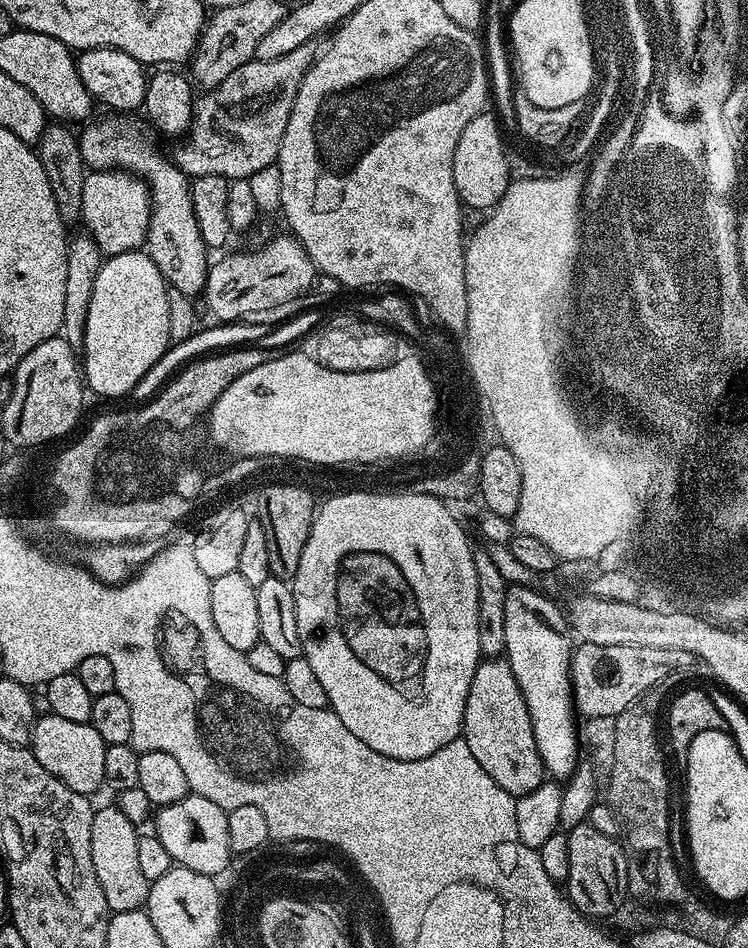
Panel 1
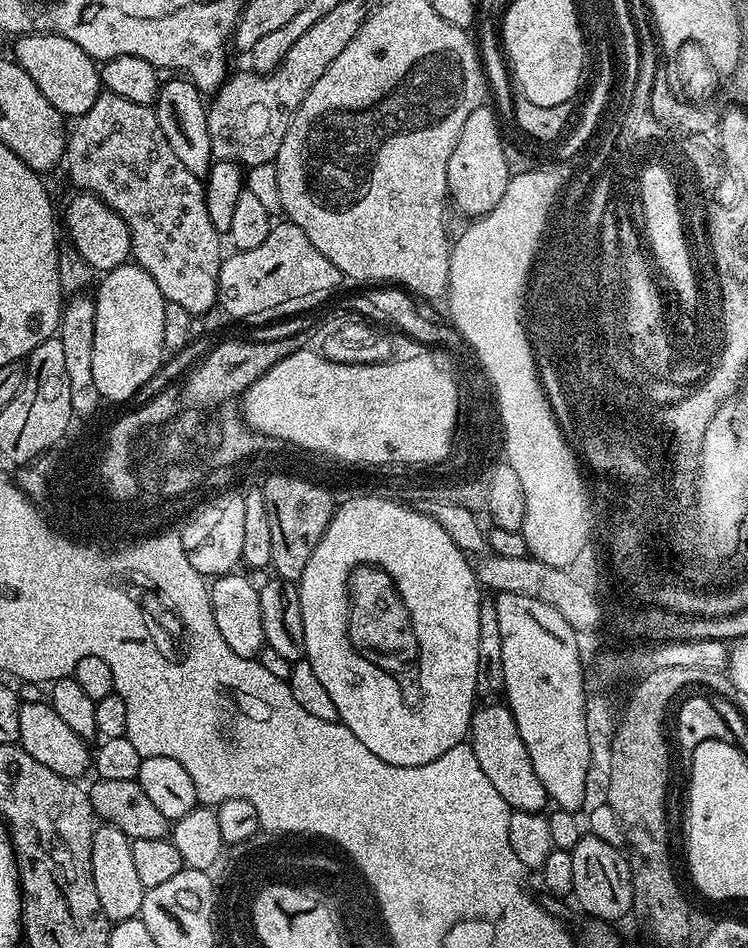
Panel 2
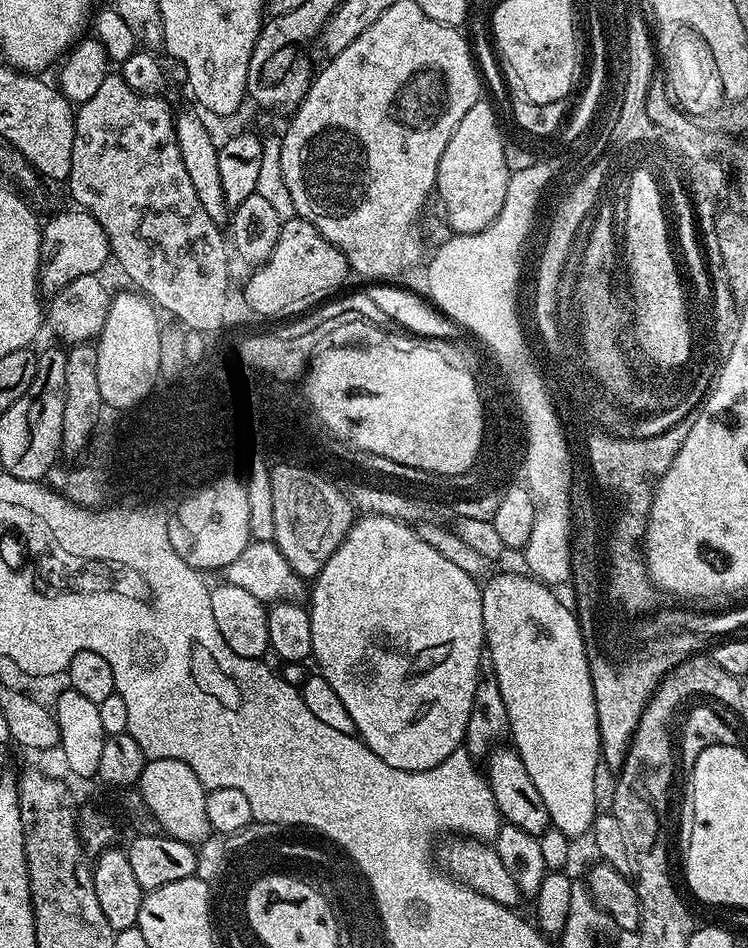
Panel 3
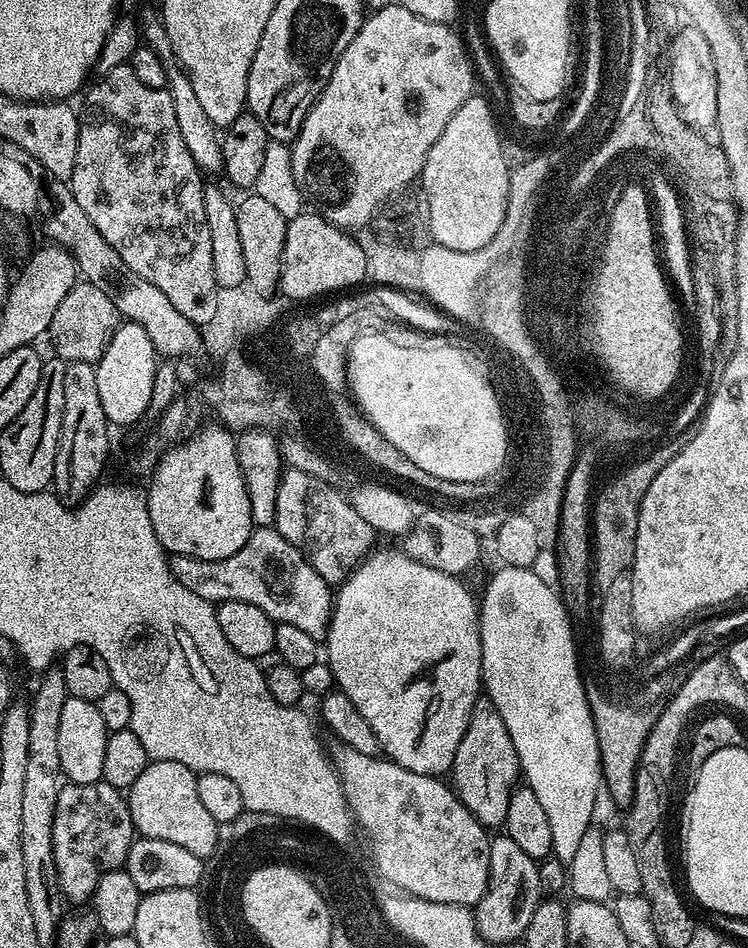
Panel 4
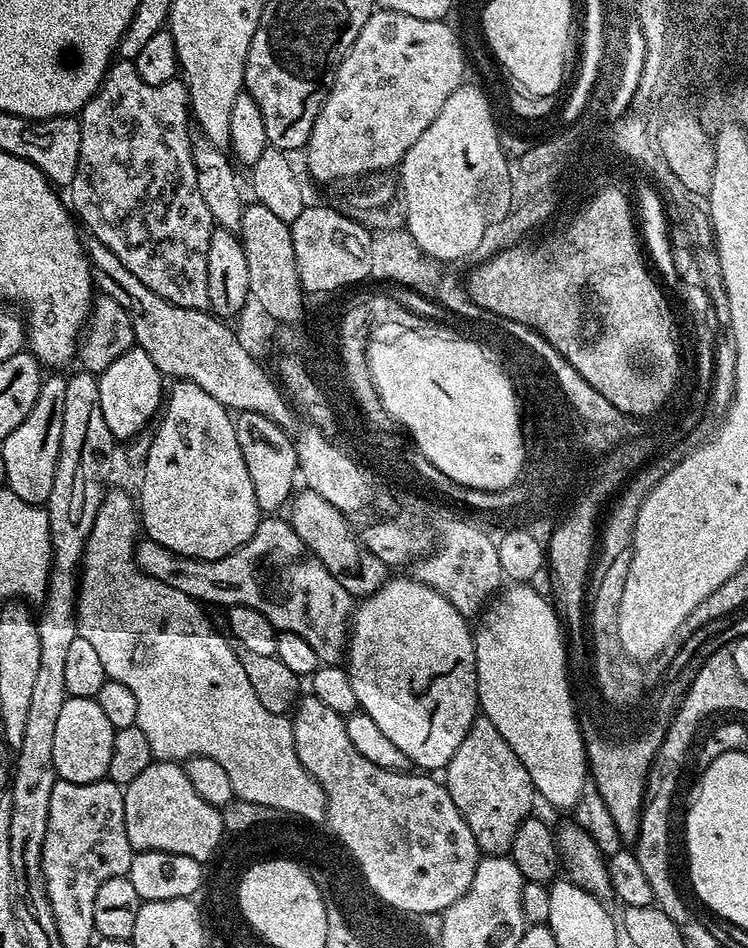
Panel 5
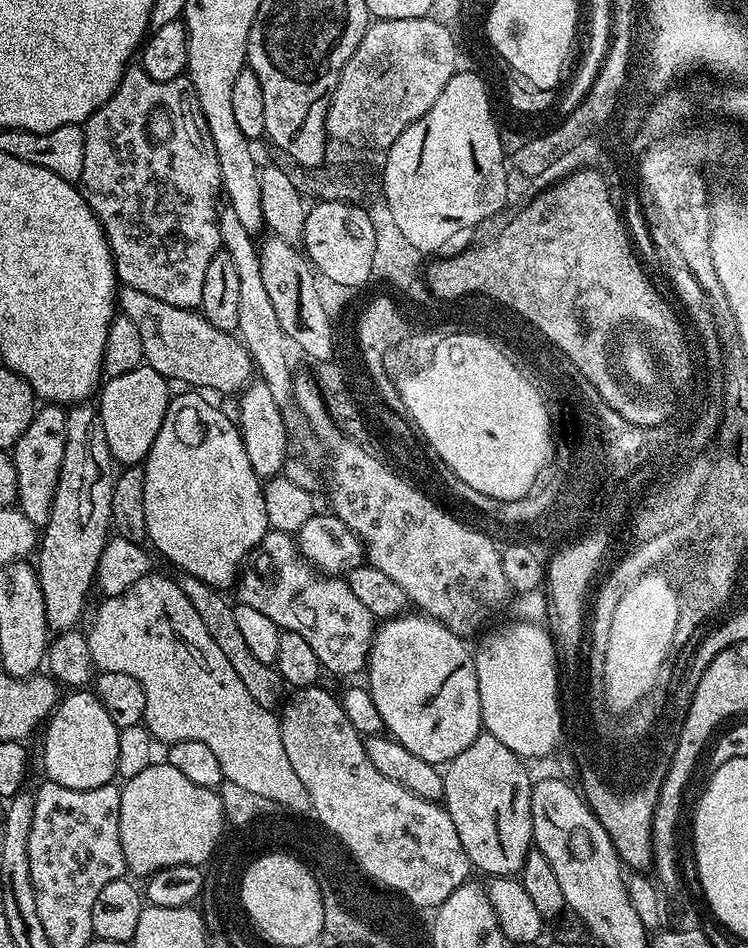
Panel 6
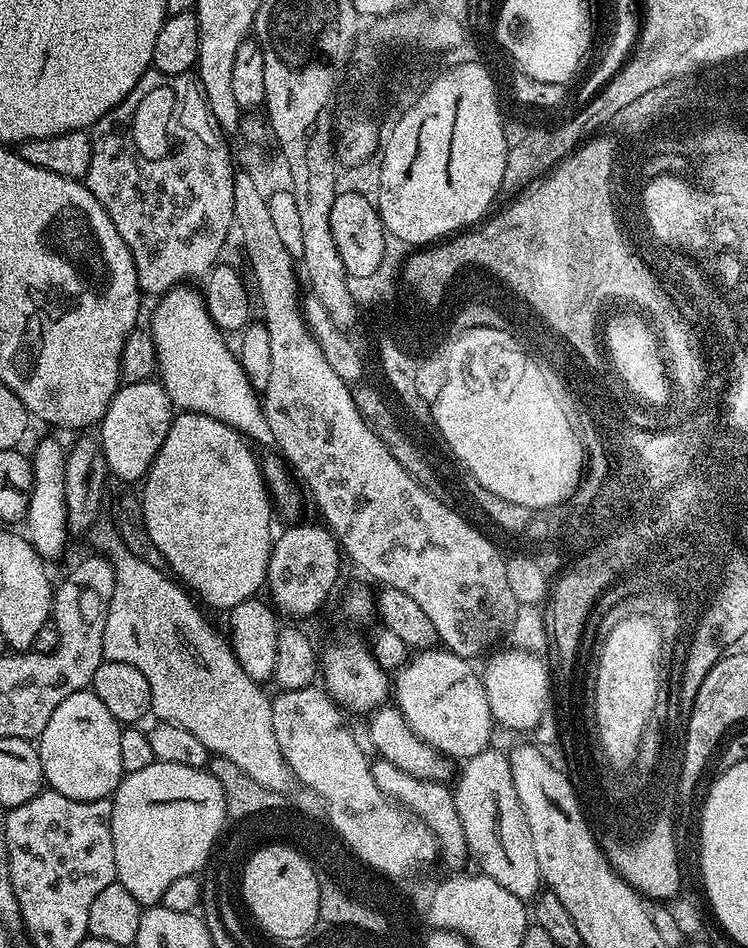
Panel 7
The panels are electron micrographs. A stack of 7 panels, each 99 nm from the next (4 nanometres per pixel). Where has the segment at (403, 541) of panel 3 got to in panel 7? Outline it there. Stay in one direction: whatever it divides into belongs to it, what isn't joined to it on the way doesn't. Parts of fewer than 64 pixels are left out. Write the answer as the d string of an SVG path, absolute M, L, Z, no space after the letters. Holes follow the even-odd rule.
M433 646L417 651L394 676L394 704L412 733L456 762L469 760L489 747L494 729L481 673L468 664L465 657Z

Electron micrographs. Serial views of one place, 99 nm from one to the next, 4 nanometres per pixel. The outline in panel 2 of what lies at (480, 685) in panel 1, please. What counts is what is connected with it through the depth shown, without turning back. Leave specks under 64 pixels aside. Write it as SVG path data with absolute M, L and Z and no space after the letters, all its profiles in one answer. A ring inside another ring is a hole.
M504 702L483 704L473 711L470 729L470 743L474 758L478 758L478 766L482 766L482 771L485 772L486 778L490 778L494 790L502 794L513 812L543 813L550 804L546 786L542 786L542 778L534 774L534 762L530 762L526 742L522 742L522 734L518 734L512 711Z

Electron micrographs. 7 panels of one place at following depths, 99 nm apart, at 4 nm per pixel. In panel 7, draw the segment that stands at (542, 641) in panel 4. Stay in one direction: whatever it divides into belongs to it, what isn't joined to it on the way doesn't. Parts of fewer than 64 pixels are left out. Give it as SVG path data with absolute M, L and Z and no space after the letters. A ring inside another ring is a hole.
M509 647L508 652L487 657L488 665L482 668L482 679L486 698L490 702L493 721L504 728L513 728L516 732L535 729L545 715L544 703L550 700L549 669L545 661L534 652Z

